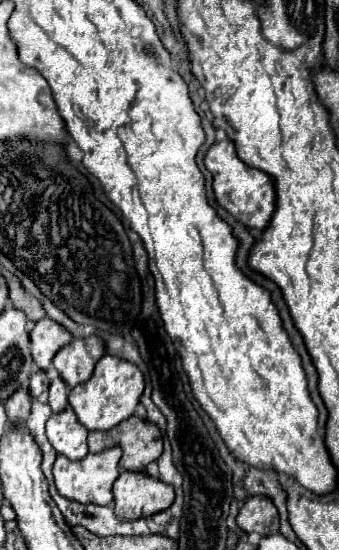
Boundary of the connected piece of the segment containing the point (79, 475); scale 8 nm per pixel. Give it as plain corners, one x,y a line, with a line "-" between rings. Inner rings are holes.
108,448
100,454
88,454
80,462
72,462
64,456
58,456
54,462
54,482
60,496
68,500
76,500
80,504
98,504
110,506
112,504
112,484
118,478
118,460
122,452
120,448

